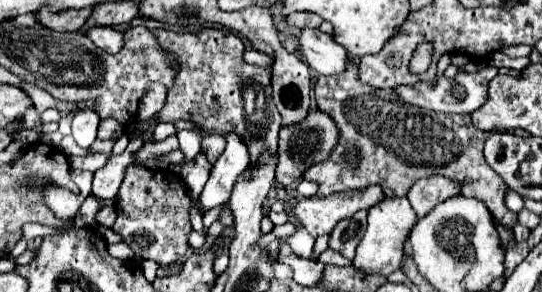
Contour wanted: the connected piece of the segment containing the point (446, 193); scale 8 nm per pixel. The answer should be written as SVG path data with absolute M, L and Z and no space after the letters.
M431 175L429 179L419 179L407 193L407 199L411 201L411 207L415 209L417 217L425 217L437 203L443 203L449 197L455 197L461 193L461 187L441 175Z

